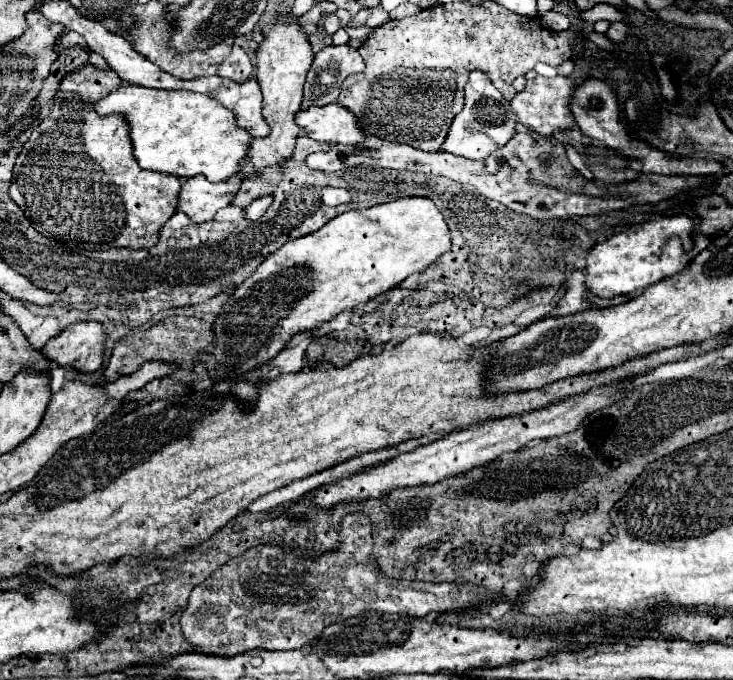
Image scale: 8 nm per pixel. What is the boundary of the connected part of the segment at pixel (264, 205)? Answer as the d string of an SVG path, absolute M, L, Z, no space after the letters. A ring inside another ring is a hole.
M273 196L257 198L255 202L251 202L251 204L245 208L245 216L247 216L249 220L257 220L257 218L261 218L261 216L265 214L265 210L271 206L271 202L273 202Z

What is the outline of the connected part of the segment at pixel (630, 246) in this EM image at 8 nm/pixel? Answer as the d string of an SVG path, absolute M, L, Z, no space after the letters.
M685 214L665 216L659 220L649 220L631 226L627 232L619 232L605 242L595 244L587 252L585 266L585 286L597 298L613 298L617 294L633 294L649 284L655 284L667 276L683 270L691 256L693 222Z

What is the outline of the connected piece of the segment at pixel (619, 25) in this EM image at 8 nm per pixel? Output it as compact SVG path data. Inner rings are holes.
M613 22L606 32L607 37L615 43L621 43L625 40L628 33L629 25L624 22Z

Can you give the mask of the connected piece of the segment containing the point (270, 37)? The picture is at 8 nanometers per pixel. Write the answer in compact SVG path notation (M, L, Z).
M277 8L277 12L281 12L281 18L263 30L265 40L257 50L257 80L263 92L263 116L271 126L271 134L267 138L255 138L251 142L251 156L247 156L247 164L243 164L243 168L239 170L239 178L247 178L255 172L261 172L269 164L281 164L283 160L291 158L295 138L299 136L295 114L301 110L303 80L313 64L313 52L307 34L301 32L297 18L291 16L291 10Z

